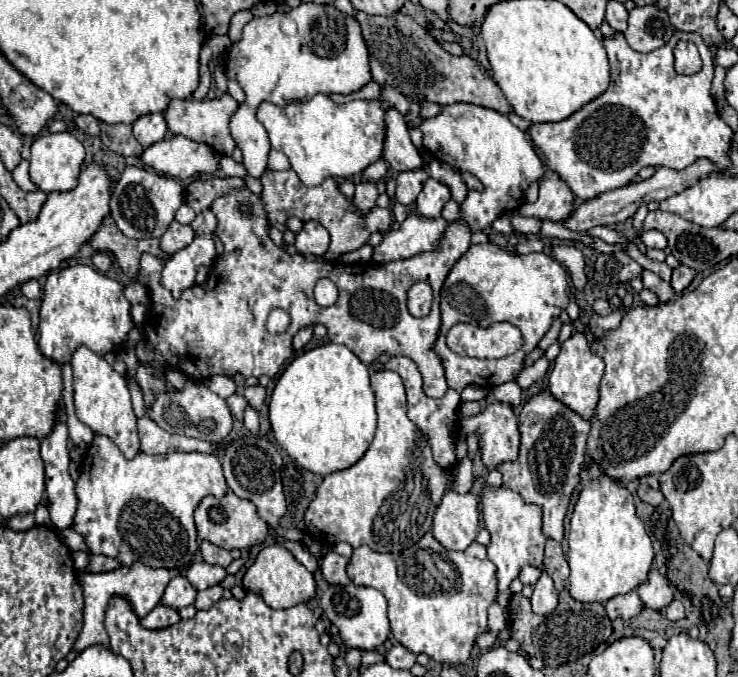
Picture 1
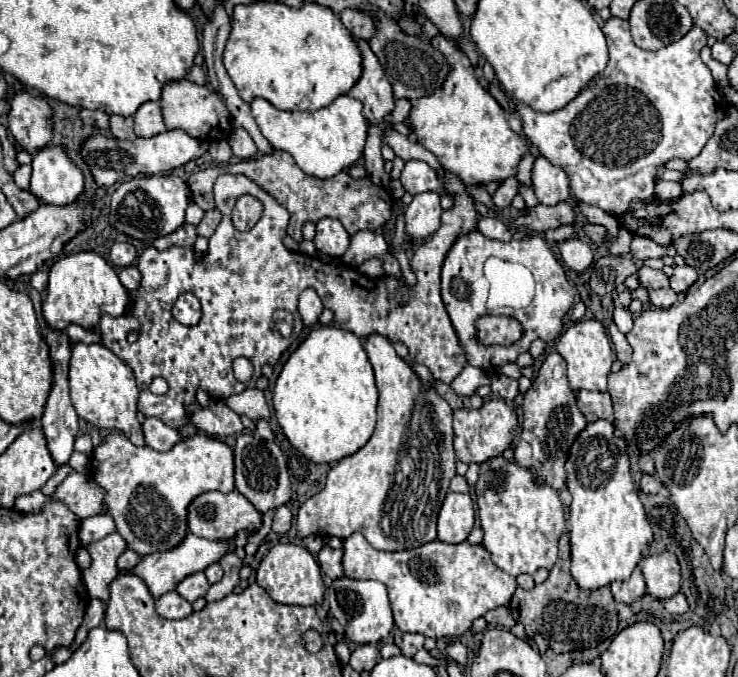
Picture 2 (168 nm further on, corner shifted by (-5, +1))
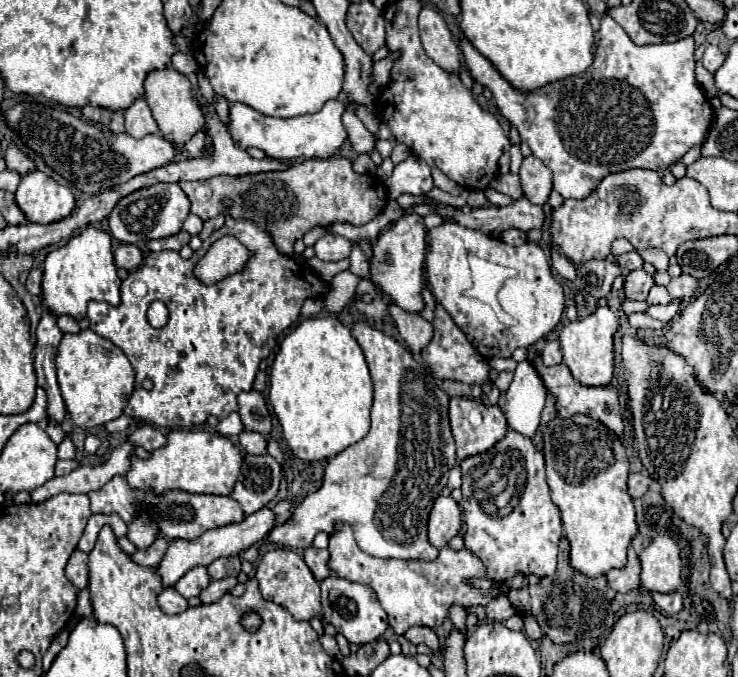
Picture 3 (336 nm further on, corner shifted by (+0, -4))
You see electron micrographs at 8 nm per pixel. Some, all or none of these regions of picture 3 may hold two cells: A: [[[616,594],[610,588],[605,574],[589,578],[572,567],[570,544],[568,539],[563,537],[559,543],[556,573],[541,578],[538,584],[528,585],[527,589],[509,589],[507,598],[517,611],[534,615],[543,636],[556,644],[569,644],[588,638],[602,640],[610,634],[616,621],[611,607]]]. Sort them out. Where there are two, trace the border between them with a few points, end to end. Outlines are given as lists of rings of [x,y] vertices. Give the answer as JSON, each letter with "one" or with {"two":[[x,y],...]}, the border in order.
{"A":"one"}

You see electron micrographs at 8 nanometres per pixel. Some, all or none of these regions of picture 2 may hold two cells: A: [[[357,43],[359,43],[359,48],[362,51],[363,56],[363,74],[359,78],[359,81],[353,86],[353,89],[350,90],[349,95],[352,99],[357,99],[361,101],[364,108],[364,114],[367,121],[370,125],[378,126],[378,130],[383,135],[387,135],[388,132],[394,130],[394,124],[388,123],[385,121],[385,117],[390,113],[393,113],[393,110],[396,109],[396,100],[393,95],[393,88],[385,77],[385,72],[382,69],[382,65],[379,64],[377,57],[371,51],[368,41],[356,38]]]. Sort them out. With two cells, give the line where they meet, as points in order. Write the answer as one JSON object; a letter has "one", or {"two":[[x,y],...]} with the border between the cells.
{"A":"one"}

